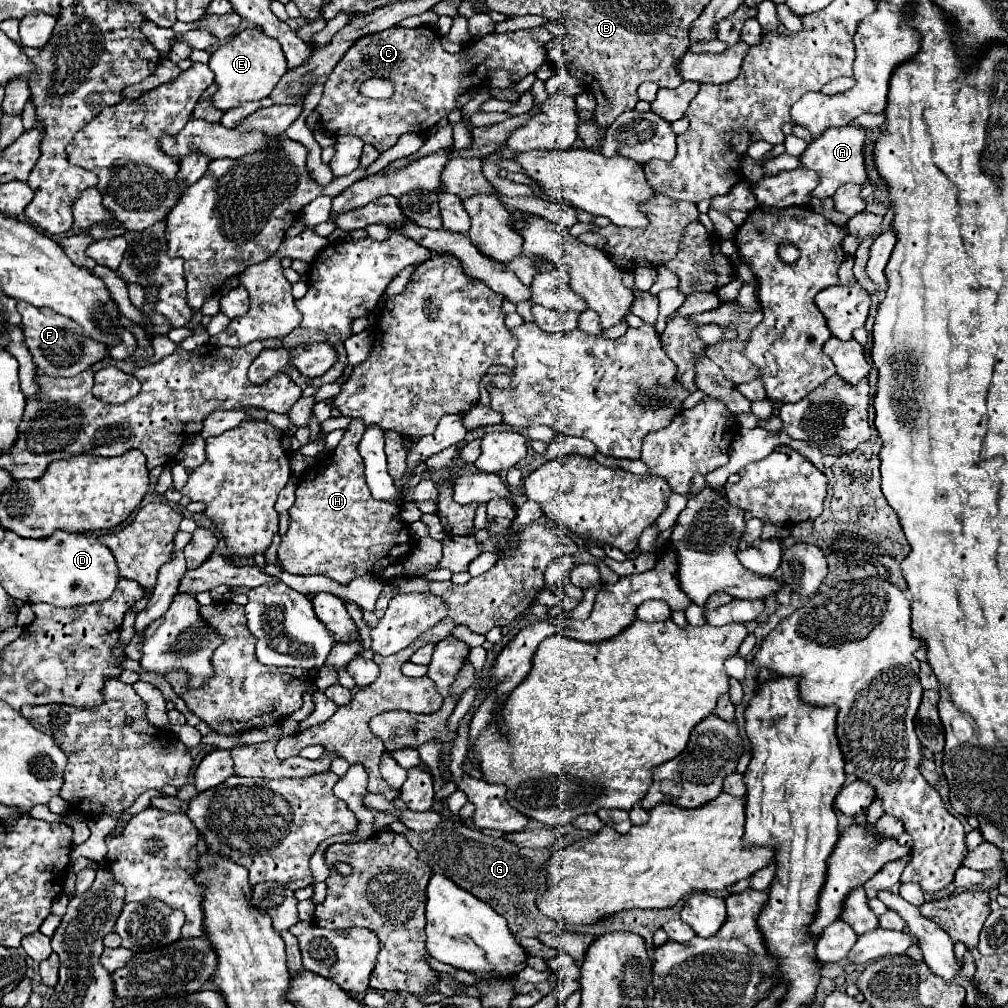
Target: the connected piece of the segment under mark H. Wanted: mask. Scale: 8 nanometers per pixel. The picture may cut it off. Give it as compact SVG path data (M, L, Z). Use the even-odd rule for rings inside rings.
M351 421L341 443L333 453L319 459L303 477L295 489L295 503L289 511L289 529L277 549L279 563L293 575L325 575L339 585L349 585L361 575L381 575L385 567L401 563L413 551L413 537L409 525L401 519L401 501L379 501L371 495L365 483L365 466L359 453L359 441L363 437L363 421Z

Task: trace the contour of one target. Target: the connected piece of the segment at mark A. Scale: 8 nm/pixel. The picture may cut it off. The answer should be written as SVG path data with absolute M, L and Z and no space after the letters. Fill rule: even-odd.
M845 125L845 127L827 129L827 133L823 133L817 141L809 143L805 153L801 155L801 165L805 169L813 169L821 177L821 183L815 187L813 197L819 199L833 197L833 193L845 183L867 183L869 177L867 177L865 157L863 157L865 139L867 139L867 131L863 127Z

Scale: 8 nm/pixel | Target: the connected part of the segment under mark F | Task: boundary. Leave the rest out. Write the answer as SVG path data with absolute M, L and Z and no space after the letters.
M19 301L17 311L23 317L23 333L25 333L25 345L31 351L35 367L51 377L75 377L83 371L87 371L91 365L103 361L109 351L105 343L89 339L83 335L83 327L75 323L69 317L59 315L51 307L35 307L31 303Z

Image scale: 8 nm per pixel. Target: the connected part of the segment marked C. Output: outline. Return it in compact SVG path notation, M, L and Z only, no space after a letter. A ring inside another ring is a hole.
M549 21L547 25L535 29L489 33L483 39L471 41L459 53L447 53L441 47L439 35L431 27L393 27L383 33L361 37L331 71L327 83L323 85L323 97L317 105L317 113L323 119L325 131L333 135L357 133L377 151L385 151L393 147L403 133L417 133L419 129L427 131L437 125L441 117L453 111L457 97L479 87L491 71L503 67L509 71L513 81L535 73L547 61L545 45L561 35L565 35L565 25L559 21ZM369 77L395 79L393 97L363 97L359 87Z

